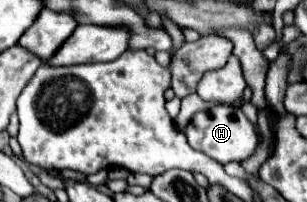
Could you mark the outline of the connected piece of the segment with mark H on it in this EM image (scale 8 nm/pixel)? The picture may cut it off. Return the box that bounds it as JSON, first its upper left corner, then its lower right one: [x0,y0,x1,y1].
[185,105,259,163]

